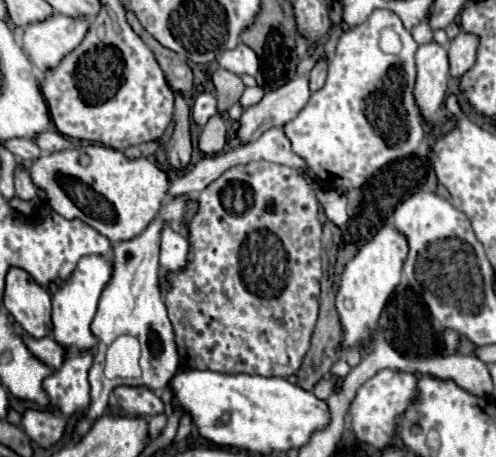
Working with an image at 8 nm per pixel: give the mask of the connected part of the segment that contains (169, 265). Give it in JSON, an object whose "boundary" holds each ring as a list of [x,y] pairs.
{"boundary":[[[170,226],[162,230],[162,244],[160,244],[160,268],[168,274],[170,270],[184,268],[188,262],[188,240],[186,236],[178,234]]]}

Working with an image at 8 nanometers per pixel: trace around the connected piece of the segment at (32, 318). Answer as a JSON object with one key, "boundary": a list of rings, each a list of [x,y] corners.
{"boundary":[[[10,268],[6,276],[4,306],[14,322],[30,336],[44,338],[52,330],[50,294],[20,268]]]}

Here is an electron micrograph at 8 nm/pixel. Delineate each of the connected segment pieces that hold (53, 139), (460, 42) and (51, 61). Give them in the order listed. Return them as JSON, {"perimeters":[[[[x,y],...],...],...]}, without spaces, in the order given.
{"perimeters":[[[[48,130],[48,132],[42,132],[36,140],[36,144],[40,146],[42,154],[52,154],[52,152],[58,152],[58,150],[66,150],[70,148],[70,142],[64,134],[58,134],[58,130]]],[[[460,32],[454,40],[450,40],[448,60],[450,60],[450,76],[460,78],[468,72],[476,60],[478,50],[478,36],[470,32]]],[[[52,14],[44,22],[26,26],[22,46],[30,62],[44,74],[60,64],[86,36],[88,20],[70,18],[64,14]]]]}

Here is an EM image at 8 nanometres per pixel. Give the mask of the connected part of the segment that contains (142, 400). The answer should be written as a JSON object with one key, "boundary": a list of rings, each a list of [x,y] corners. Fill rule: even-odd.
{"boundary":[[[116,386],[114,396],[120,408],[132,416],[156,416],[164,412],[164,402],[148,388],[132,388],[132,386]]]}

